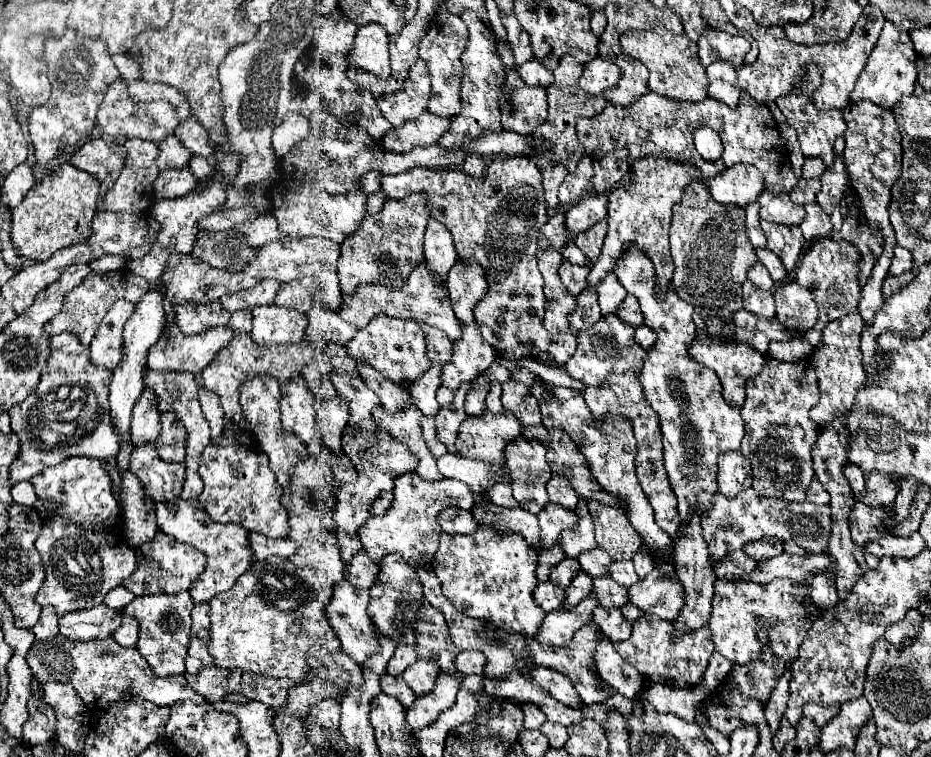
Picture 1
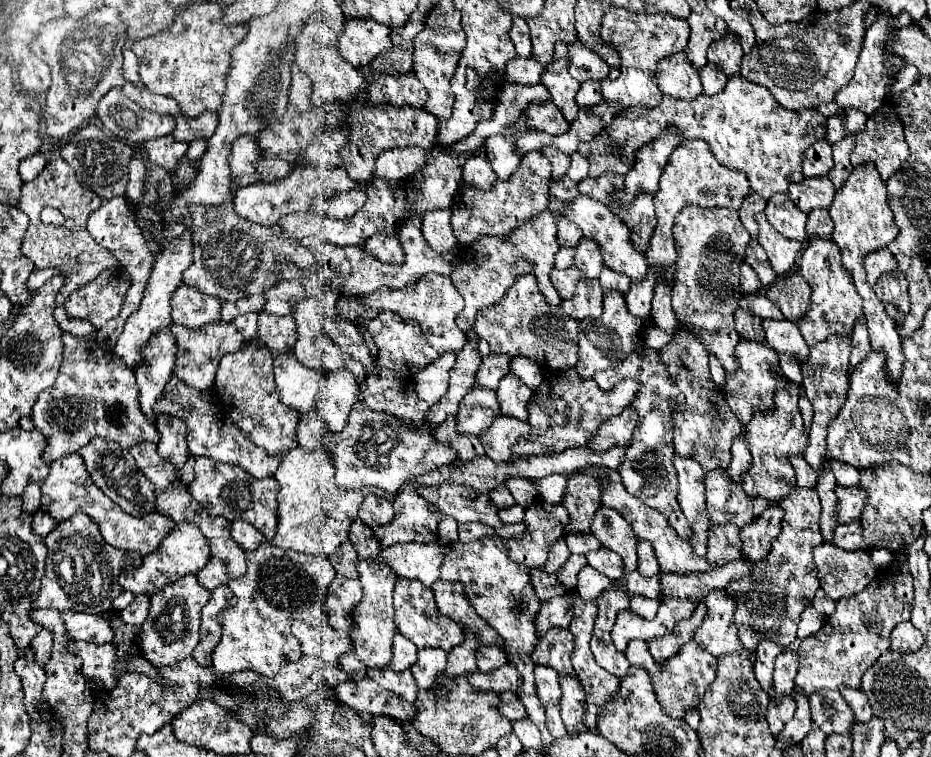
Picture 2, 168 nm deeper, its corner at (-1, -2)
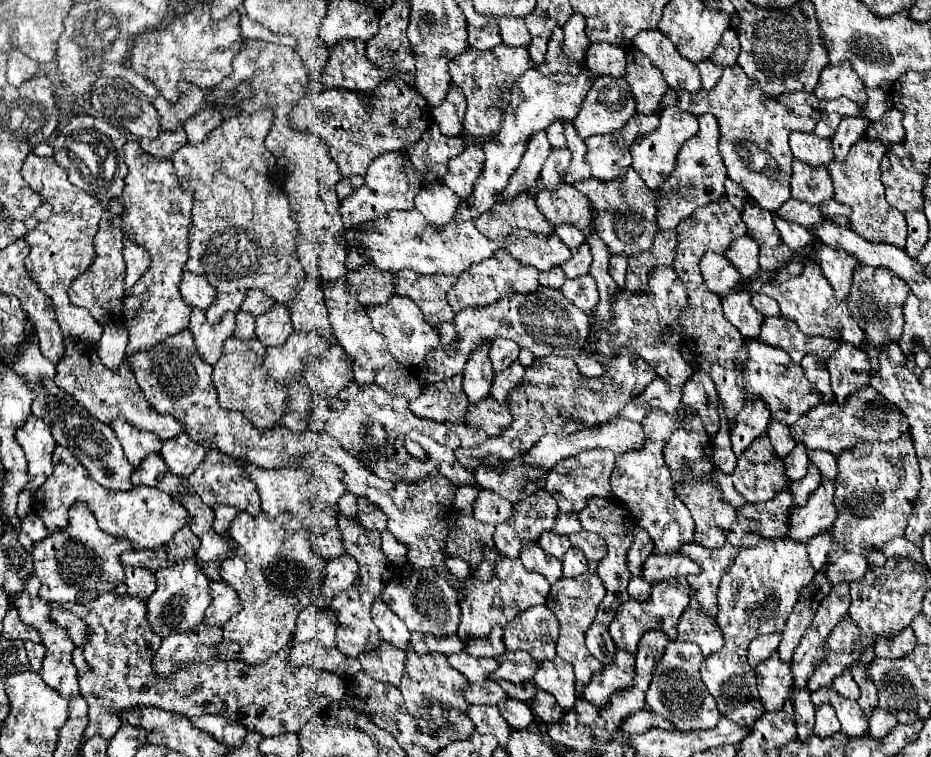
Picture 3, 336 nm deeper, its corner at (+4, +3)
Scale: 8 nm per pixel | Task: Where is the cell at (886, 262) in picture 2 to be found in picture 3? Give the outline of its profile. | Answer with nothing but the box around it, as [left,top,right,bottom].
[813,245,857,301]

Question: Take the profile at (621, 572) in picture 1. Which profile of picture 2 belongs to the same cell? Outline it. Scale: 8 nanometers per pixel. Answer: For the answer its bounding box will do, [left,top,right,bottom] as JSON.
[586,548,624,580]

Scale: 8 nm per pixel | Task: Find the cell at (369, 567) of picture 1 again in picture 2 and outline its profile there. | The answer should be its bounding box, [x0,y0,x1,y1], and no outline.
[330,540,358,578]

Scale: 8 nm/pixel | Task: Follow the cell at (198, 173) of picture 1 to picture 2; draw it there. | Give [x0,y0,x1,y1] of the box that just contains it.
[186,140,206,162]

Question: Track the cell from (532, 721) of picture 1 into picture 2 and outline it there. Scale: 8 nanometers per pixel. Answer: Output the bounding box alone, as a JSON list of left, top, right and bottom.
[498,700,528,722]

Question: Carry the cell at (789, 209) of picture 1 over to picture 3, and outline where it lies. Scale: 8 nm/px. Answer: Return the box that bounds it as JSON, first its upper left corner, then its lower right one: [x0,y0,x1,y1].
[775,217,813,251]

